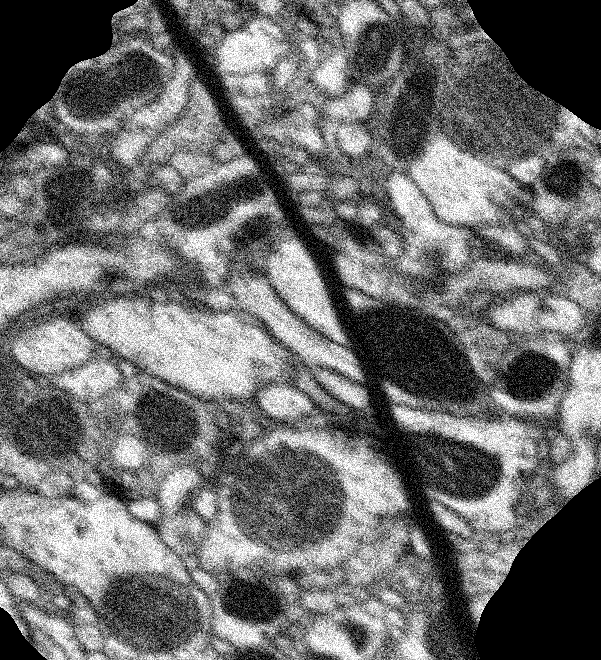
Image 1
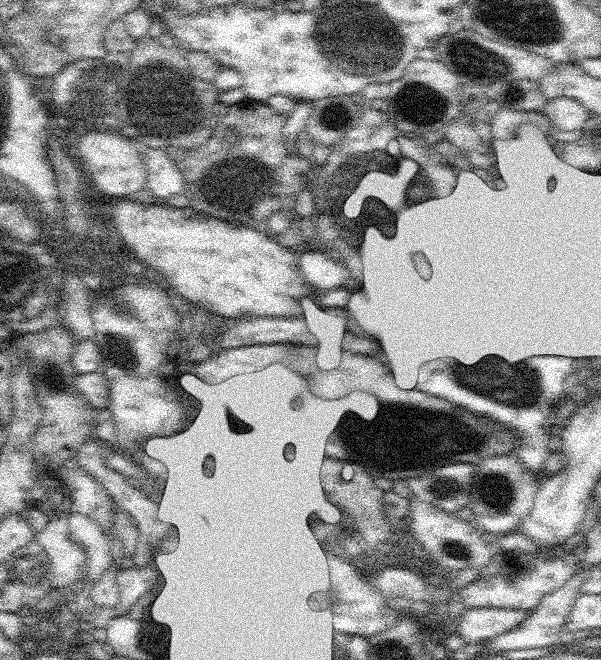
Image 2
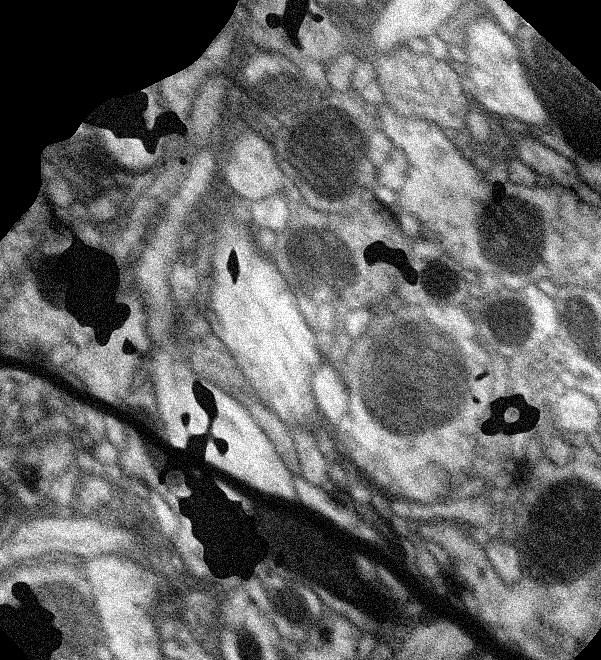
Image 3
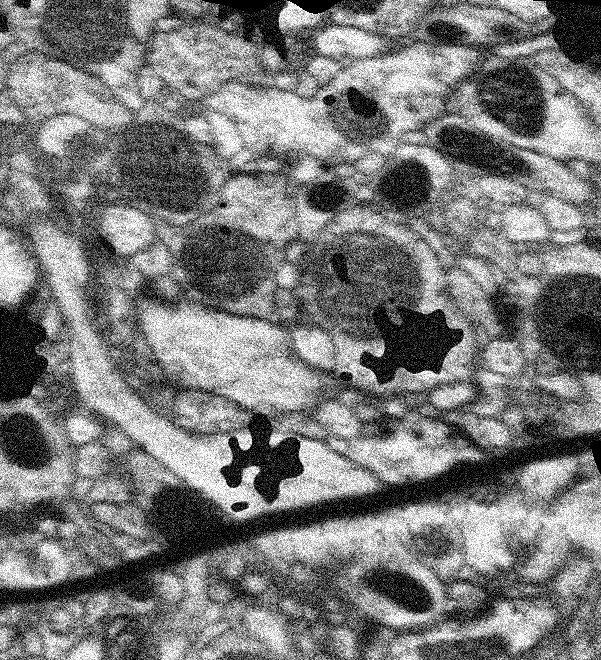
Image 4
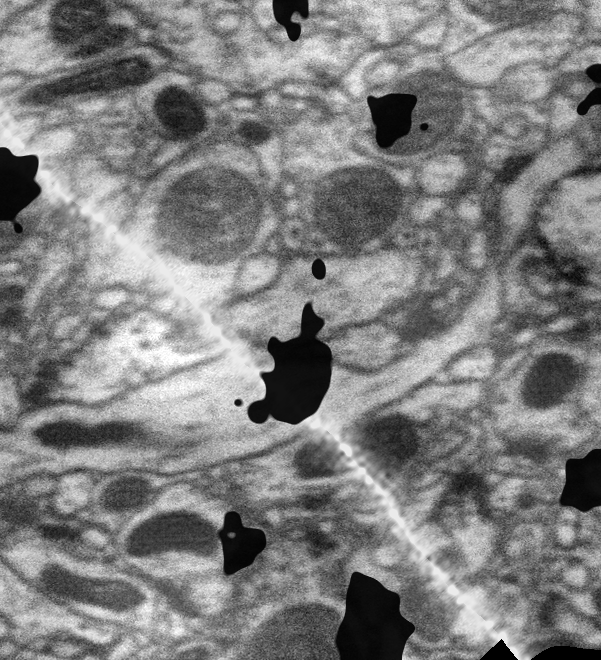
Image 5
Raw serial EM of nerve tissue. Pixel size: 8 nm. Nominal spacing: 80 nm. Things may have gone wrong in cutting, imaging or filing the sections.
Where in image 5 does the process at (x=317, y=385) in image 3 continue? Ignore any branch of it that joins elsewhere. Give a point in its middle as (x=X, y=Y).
(x=259, y=271)

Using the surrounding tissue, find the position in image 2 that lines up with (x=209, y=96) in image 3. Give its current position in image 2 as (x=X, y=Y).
(x=44, y=141)

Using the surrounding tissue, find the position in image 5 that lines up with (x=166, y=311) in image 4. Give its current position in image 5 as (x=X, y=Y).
(x=412, y=249)

